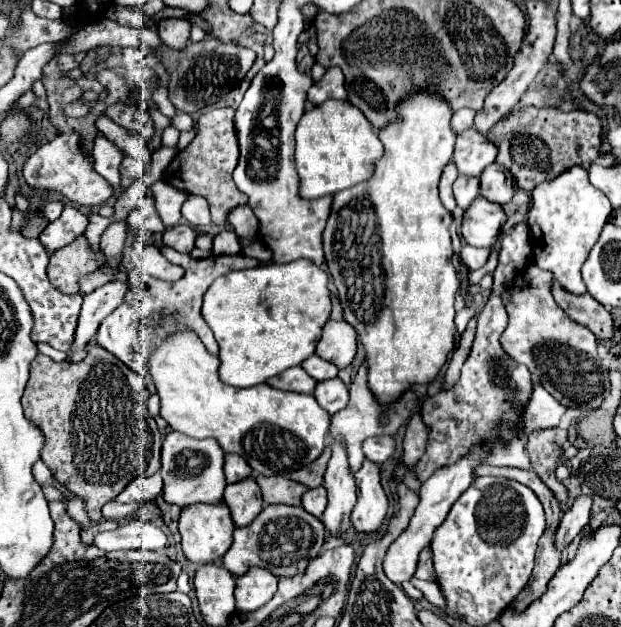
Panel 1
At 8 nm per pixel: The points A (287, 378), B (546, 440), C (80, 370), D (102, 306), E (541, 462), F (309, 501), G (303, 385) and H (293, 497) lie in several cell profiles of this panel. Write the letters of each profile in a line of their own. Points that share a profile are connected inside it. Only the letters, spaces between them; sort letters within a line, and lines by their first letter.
A G
B E
C
D
F
H

